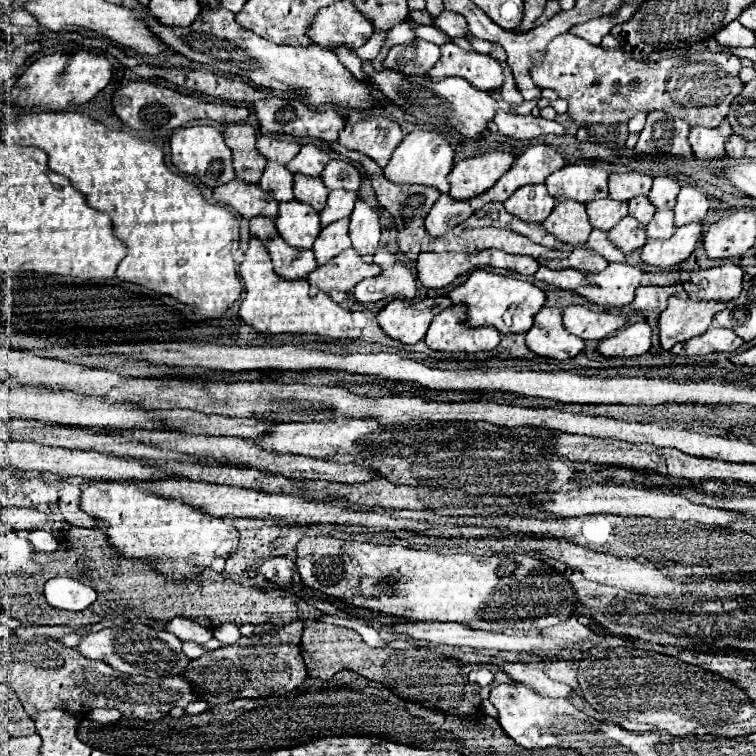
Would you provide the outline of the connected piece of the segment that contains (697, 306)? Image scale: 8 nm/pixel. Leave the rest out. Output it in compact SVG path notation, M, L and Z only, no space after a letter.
M669 298L667 310L659 316L659 342L663 350L671 350L677 342L705 334L713 316L725 308L723 302Z

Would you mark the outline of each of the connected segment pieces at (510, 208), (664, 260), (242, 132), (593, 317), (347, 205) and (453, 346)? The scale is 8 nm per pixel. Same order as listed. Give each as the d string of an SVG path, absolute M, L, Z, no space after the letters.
M535 184L527 188L519 188L507 202L503 202L505 210L519 220L541 224L555 208L557 200L549 196L545 184Z
M687 224L683 228L677 228L671 240L645 244L641 248L641 260L661 270L669 270L689 258L697 240L701 238L701 232L703 232L701 224Z
M227 124L223 130L225 144L233 152L235 176L247 184L257 184L267 160L255 148L255 130L249 124Z
M569 306L563 310L563 326L583 340L603 340L625 326L625 316L621 312L591 312L585 306Z
M335 190L335 192L329 192L329 198L327 198L327 204L323 208L323 212L319 214L321 218L321 226L329 226L333 224L335 220L341 220L341 218L349 218L351 212L353 212L353 204L357 200L357 194L355 192L347 192L347 190Z
M451 306L435 316L425 336L425 344L439 352L489 352L501 336L493 328L467 328L461 324L463 306Z

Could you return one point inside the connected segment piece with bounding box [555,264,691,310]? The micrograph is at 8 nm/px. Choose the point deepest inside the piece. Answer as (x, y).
(615, 287)

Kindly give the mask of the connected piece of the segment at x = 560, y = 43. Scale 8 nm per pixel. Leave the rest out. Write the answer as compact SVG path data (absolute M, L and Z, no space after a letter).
M565 32L549 44L543 62L531 68L531 78L539 88L553 88L559 98L571 104L567 114L577 126L615 126L629 122L637 112L649 114L661 110L685 120L689 126L717 128L735 96L743 90L739 72L741 60L729 50L699 50L695 54L649 62L635 60L623 48L605 50Z

